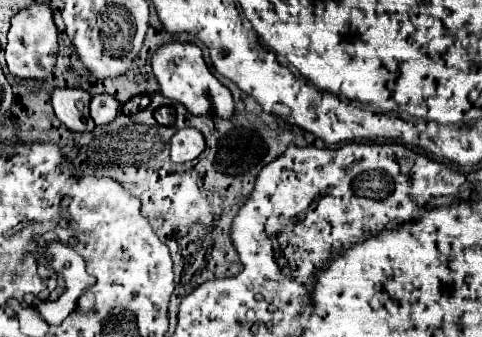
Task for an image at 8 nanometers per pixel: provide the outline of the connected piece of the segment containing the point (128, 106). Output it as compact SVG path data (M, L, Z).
M138 94L138 96L130 98L130 100L122 106L122 112L126 112L126 114L134 114L134 112L142 110L146 104L148 104L148 96L146 96L146 94Z

